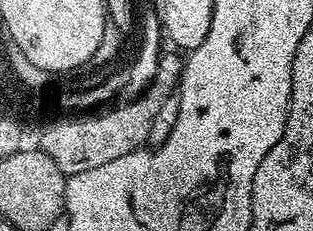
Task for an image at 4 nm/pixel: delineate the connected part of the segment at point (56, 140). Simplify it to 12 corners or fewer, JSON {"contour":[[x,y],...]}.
{"contour":[[163,51],[127,104],[57,118],[41,151],[68,178],[149,141],[182,82],[183,53]]}

